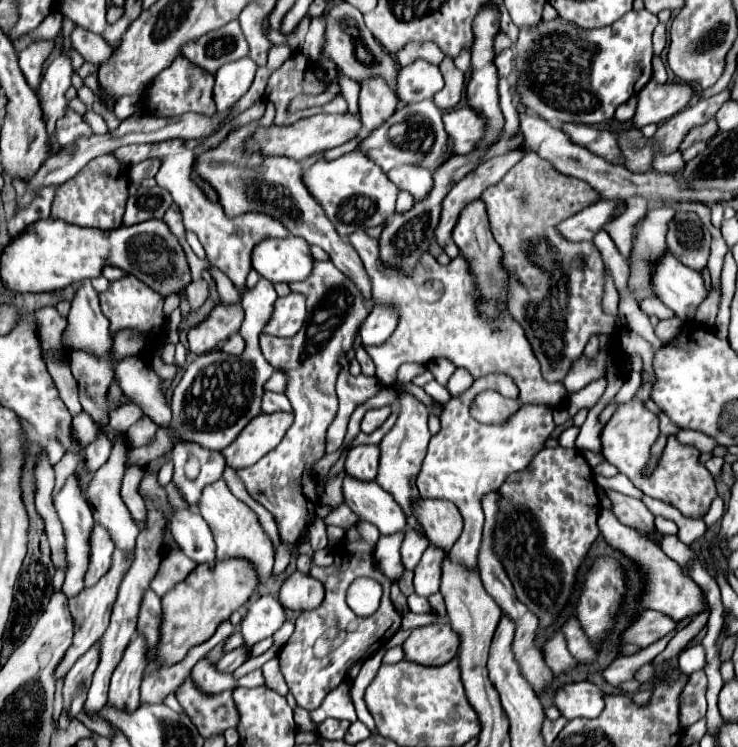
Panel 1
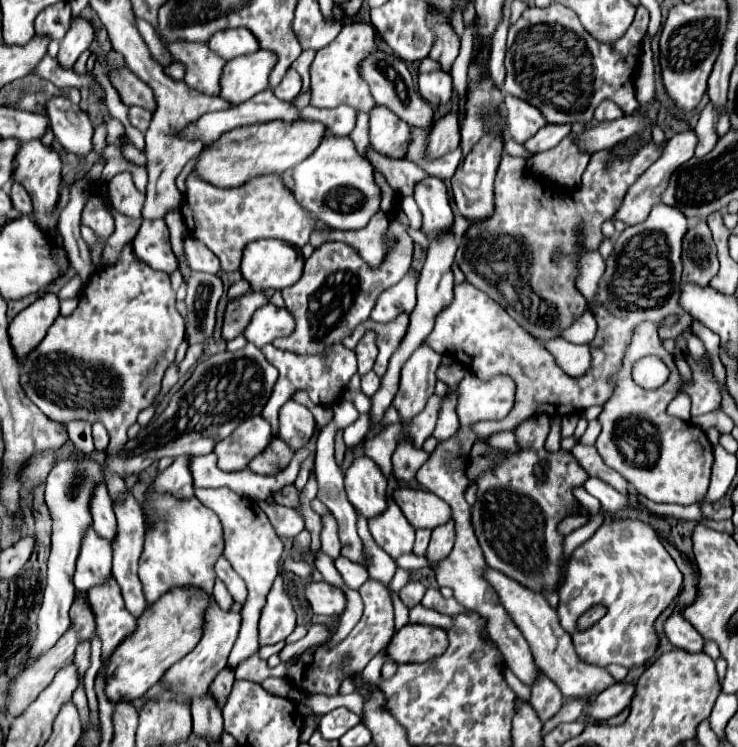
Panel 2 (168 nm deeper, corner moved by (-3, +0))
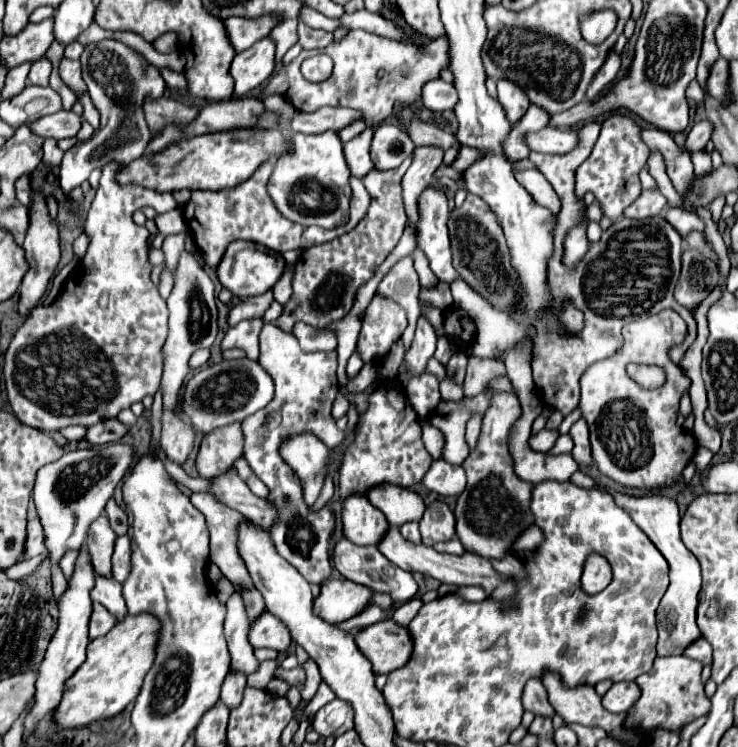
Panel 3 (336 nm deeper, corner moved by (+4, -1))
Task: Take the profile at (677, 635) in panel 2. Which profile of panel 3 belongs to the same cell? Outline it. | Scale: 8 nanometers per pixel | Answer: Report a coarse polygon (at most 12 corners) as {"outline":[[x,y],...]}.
{"outline":[[705,638],[693,642],[685,656],[709,666],[711,644]]}

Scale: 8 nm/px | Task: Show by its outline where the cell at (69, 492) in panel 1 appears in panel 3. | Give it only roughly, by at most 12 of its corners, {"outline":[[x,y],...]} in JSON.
{"outline":[[97,576],[93,602],[119,622],[129,614],[121,584]]}

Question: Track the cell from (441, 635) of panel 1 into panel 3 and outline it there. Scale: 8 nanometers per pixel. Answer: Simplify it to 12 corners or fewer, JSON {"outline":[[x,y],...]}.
{"outline":[[391,618],[355,636],[375,674],[401,668],[413,650]]}

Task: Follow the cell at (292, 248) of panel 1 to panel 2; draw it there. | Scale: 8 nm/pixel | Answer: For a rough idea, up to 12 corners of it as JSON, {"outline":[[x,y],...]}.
{"outline":[[260,239],[244,249],[252,291],[284,289],[304,271],[294,245]]}

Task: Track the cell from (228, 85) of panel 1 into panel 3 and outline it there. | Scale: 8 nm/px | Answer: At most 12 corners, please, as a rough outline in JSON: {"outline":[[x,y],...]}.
{"outline":[[261,38],[235,56],[235,96],[259,88],[275,68],[275,46]]}

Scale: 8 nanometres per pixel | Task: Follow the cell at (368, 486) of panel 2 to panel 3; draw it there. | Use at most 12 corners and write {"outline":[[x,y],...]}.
{"outline":[[355,494],[343,508],[343,534],[353,544],[375,546],[387,518]]}

